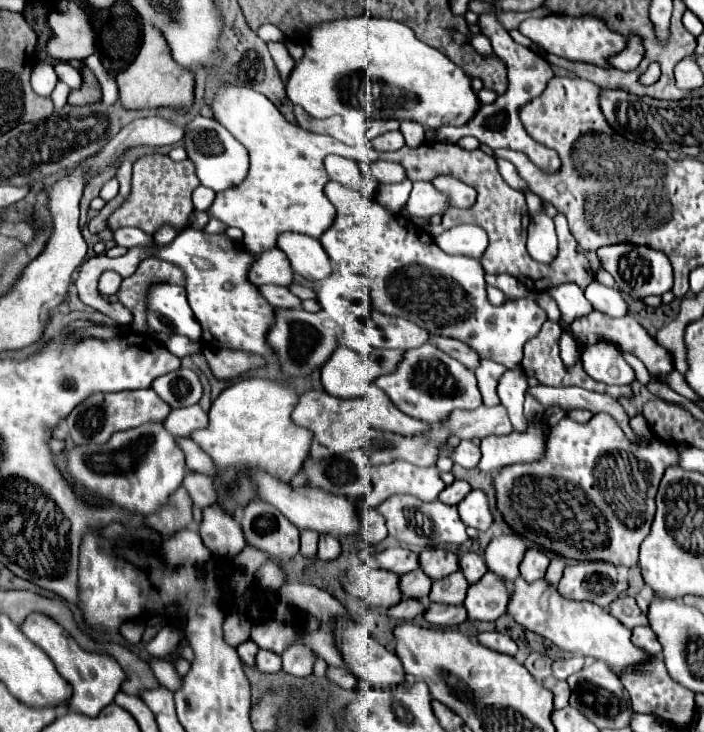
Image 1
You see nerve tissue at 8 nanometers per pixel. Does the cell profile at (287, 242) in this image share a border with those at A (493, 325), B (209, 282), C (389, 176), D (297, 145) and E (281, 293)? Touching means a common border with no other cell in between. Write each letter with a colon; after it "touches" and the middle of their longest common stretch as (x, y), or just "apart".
A: touches (322, 247)
B: apart
C: apart
D: touches (295, 231)
E: apart

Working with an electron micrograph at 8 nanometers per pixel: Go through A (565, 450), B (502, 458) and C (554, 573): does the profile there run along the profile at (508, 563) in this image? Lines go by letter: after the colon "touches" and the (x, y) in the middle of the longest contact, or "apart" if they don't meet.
A: touches (519, 534)
B: apart
C: apart

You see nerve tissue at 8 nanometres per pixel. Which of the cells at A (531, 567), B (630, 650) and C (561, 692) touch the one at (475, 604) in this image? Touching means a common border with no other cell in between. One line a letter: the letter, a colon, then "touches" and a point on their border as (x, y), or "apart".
A: apart
B: touches (508, 601)
C: apart

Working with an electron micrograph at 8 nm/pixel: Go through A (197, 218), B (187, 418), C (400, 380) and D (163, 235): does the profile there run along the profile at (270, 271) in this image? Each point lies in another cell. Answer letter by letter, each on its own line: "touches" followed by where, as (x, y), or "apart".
A: apart
B: apart
C: apart
D: apart

